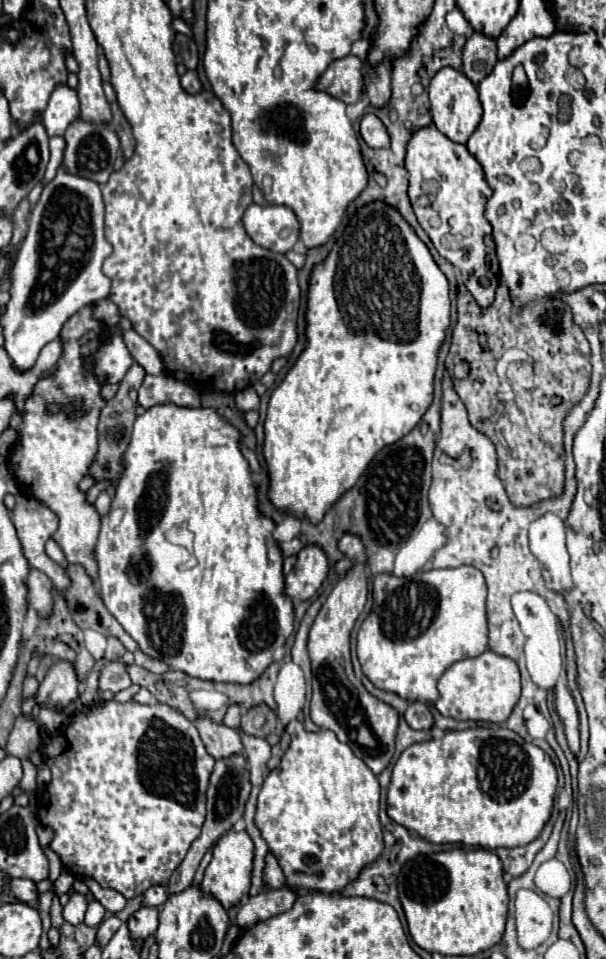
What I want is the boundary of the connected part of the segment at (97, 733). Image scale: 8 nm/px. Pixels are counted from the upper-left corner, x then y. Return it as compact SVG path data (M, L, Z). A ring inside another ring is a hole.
M107 700L107 702L99 702L95 706L73 712L69 716L65 728L57 736L51 736L43 742L41 756L43 756L45 766L49 766L49 770L51 770L51 782L37 794L37 816L43 826L49 826L55 832L51 850L61 858L61 864L75 876L77 874L91 876L103 888L113 888L113 890L121 892L127 900L143 894L147 888L151 888L155 884L165 884L169 880L169 876L173 874L173 870L185 858L191 842L199 836L201 826L205 822L205 800L207 800L205 794L207 794L207 782L209 782L215 760L205 752L205 746L201 744L195 724L191 720L187 720L179 710L175 710L167 704L157 702L157 704L147 706L147 704L139 704L133 700L123 702L123 704L117 700Z

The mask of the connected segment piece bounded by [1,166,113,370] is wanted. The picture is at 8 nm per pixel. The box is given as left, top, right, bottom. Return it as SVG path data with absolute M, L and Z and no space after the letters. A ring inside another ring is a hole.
M59 166L55 178L49 184L45 184L41 198L33 208L29 220L29 232L25 236L25 242L21 244L17 262L13 266L11 300L7 304L5 314L1 316L5 350L13 360L15 368L19 370L31 368L41 348L59 336L63 324L77 310L109 296L111 280L103 274L101 266L105 258L113 252L113 248L103 236L103 216L105 216L105 202L101 196L101 186L93 180L85 180L83 176L69 176L69 172L65 172L65 168Z

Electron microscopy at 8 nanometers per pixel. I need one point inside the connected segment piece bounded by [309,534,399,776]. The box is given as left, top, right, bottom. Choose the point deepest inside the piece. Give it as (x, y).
(340, 703)

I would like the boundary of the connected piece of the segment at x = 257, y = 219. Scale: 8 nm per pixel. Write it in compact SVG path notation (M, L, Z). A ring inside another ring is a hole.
M257 206L245 210L243 224L255 244L273 252L289 252L299 242L299 220L287 206Z

